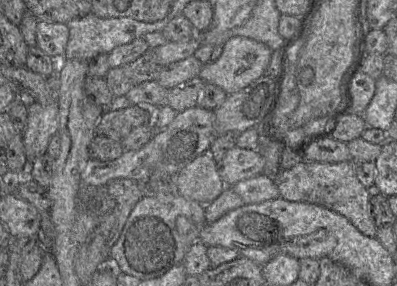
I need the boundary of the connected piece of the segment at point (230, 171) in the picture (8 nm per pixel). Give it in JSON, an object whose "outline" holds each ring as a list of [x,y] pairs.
{"outline":[[[234,146],[217,162],[217,171],[226,187],[232,187],[239,181],[264,173],[264,159],[258,150]]]}

